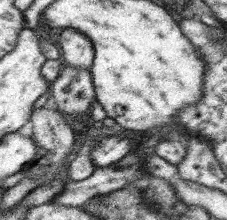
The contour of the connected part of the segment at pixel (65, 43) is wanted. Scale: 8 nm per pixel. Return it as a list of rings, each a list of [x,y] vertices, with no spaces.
[[[62,29],[58,34],[58,46],[64,65],[79,69],[89,69],[93,61],[93,48],[90,39],[76,29]]]

